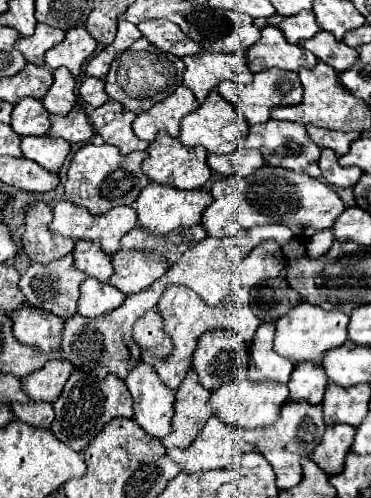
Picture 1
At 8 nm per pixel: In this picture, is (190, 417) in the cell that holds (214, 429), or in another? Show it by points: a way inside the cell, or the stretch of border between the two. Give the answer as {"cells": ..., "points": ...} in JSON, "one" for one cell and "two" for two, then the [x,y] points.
{"cells":"two","points":[[166,449],[180,448],[184,450],[188,448],[188,445],[193,443],[193,440],[197,438],[207,420],[214,413]]}

